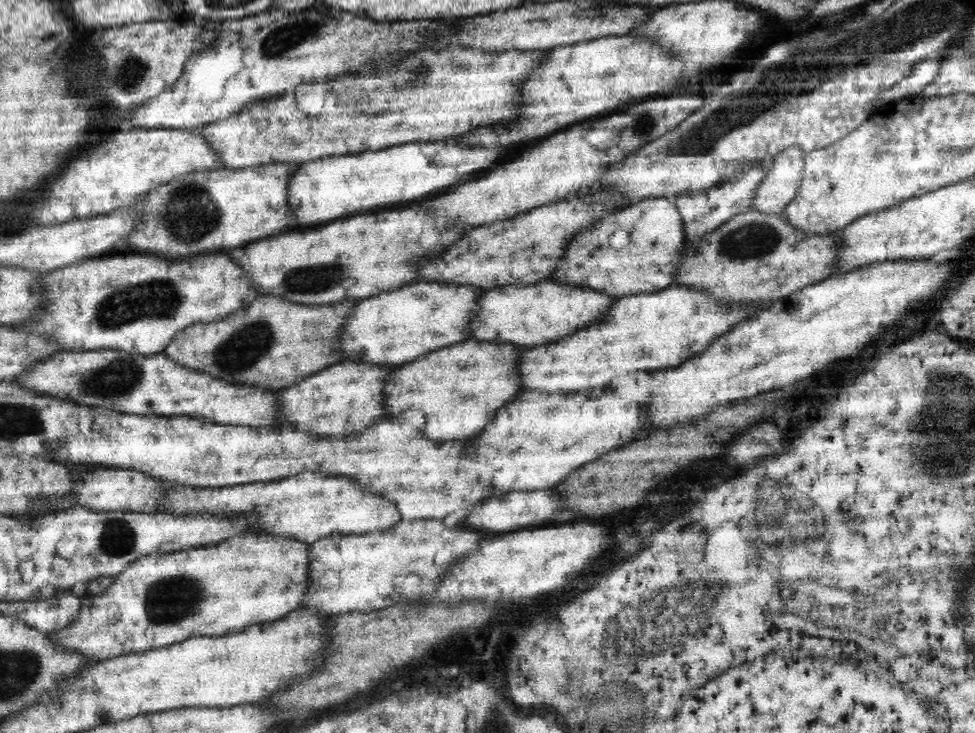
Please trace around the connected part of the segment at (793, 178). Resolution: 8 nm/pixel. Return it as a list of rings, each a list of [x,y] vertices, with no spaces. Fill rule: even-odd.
[[[790,146],[774,156],[772,170],[764,174],[756,190],[752,210],[766,214],[784,212],[800,188],[805,156],[799,146]]]

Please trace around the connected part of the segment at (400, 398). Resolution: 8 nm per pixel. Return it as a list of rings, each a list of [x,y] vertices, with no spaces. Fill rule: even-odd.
[[[466,339],[416,358],[398,368],[384,384],[388,416],[398,425],[412,425],[430,440],[460,440],[484,430],[496,410],[520,392],[520,350],[512,343]]]

